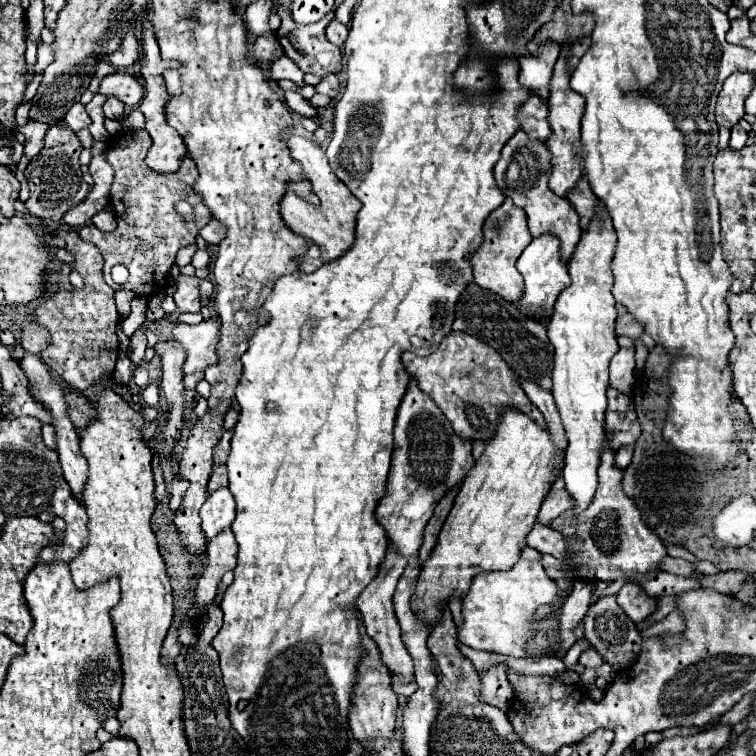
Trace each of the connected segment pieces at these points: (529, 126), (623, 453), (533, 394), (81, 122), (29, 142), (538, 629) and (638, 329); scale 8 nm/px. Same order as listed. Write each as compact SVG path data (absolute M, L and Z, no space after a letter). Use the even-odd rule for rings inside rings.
M532 96L526 104L522 104L518 120L522 124L522 130L528 132L532 138L546 142L550 136L550 126L548 126L548 102Z
M622 446L622 448L616 452L616 466L620 466L622 470L628 468L628 464L630 464L630 460L632 460L632 452L634 452L632 446Z
M520 380L520 384L524 386L524 392L526 396L532 400L532 404L542 412L546 424L548 424L548 430L552 432L554 440L560 444L560 448L566 448L566 434L564 434L564 428L560 424L560 414L556 410L556 404L550 396L550 392L542 390L540 386L536 386L534 382L526 382L526 380Z
M78 102L78 104L74 104L74 106L66 112L64 122L66 122L74 132L78 132L78 130L82 130L82 128L90 126L90 116L86 114L84 106Z
M28 120L26 126L20 126L20 132L26 136L24 154L28 158L34 158L44 148L44 136L46 136L48 128L50 128L50 124L44 124L38 120Z
M520 560L514 568L506 572L488 572L476 576L472 580L472 586L462 600L462 614L464 624L458 632L458 640L468 644L476 650L506 654L514 658L526 658L528 656L528 640L534 636L546 634L550 642L550 656L562 654L562 640L558 634L558 622L556 622L556 604L558 604L558 586L548 574L544 572L540 562L528 562ZM540 606L552 606L552 612L546 618L536 618L536 610Z
M624 314L624 316L618 316L618 320L616 320L616 332L636 340L644 332L644 328L640 326L638 320L632 318L632 314Z

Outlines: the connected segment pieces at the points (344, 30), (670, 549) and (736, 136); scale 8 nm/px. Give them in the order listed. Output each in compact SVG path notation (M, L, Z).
M332 20L332 22L328 24L328 28L326 28L326 36L328 36L328 40L330 40L332 44L342 46L342 44L346 42L346 38L348 38L348 26L340 24L338 20Z
M668 545L666 546L667 554L674 558L683 558L691 563L695 563L698 559L687 549L682 546Z
M736 124L732 130L730 130L730 148L732 150L742 150L746 146L746 140L748 140L748 134Z

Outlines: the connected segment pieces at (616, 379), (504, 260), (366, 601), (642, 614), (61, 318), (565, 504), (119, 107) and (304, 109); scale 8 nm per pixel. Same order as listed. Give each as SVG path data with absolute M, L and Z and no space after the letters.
M620 348L610 362L610 386L626 392L634 382L634 348Z
M506 198L504 204L496 208L496 218L486 220L486 234L484 234L482 246L470 258L472 268L474 268L474 282L480 288L496 292L504 300L518 306L522 298L522 290L524 290L524 280L516 268L516 260L520 258L522 250L530 244L530 240L532 236L528 230L528 220L524 216L524 210L516 208L514 202Z
M388 546L386 556L384 556L384 560L380 564L380 572L378 572L376 580L372 580L372 584L368 584L368 588L364 588L364 592L356 600L356 606L362 612L366 634L378 644L380 660L384 662L384 666L388 668L388 672L392 676L398 676L404 684L408 684L408 682L414 680L414 664L412 664L412 658L408 656L408 650L406 650L406 646L404 646L404 642L400 638L400 626L396 624L398 620L396 620L394 608L392 608L392 596L394 596L396 584L398 584L402 572L404 572L404 568L406 568L404 556L400 556L398 552L394 552Z
M626 584L618 592L618 604L620 604L620 608L636 624L640 624L648 616L652 616L657 608L657 603L657 598L648 596L638 584Z
M56 230L56 236L66 240L66 250L76 256L76 270L84 278L86 286L72 292L50 294L40 308L36 308L34 318L50 332L52 340L48 348L40 354L42 360L74 390L88 390L102 378L110 378L118 358L118 336L116 326L120 324L120 314L114 304L114 290L102 278L102 254L100 250L84 242L76 230Z
M558 478L552 492L546 496L546 500L542 502L540 514L538 514L538 522L542 524L550 524L558 514L570 510L574 506L574 498L566 492L564 488L564 480Z
M112 96L106 100L106 104L104 104L104 114L106 114L106 118L110 118L110 120L122 120L124 116L126 116L126 108L124 108L124 104L120 104L120 100L114 100Z
M286 92L286 106L288 106L290 110L302 112L302 114L306 114L306 116L310 116L310 118L314 118L314 116L318 114L316 108L310 106L298 92Z

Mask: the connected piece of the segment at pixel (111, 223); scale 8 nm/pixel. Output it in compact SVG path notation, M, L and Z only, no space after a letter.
M104 208L102 212L98 212L92 220L90 220L96 228L100 228L102 232L112 232L116 228L116 218Z

